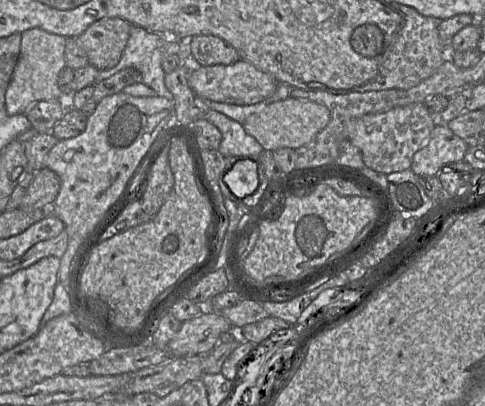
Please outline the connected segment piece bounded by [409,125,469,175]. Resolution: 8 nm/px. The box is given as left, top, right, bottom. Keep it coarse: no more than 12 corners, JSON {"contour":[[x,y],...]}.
{"contour":[[436,125],[413,156],[416,175],[436,175],[462,161],[469,141]]}

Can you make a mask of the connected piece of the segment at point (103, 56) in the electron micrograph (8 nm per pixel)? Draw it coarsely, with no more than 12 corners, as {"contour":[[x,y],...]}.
{"contour":[[119,17],[92,23],[76,39],[88,65],[120,61],[133,25]]}

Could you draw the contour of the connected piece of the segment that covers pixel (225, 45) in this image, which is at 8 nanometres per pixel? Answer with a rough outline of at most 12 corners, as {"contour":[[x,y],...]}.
{"contour":[[213,35],[192,37],[201,66],[231,65],[241,59],[231,44]]}

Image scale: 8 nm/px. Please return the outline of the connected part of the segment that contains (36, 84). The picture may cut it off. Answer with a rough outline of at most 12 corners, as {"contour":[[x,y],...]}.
{"contour":[[21,33],[5,110],[60,101],[67,38]]}

